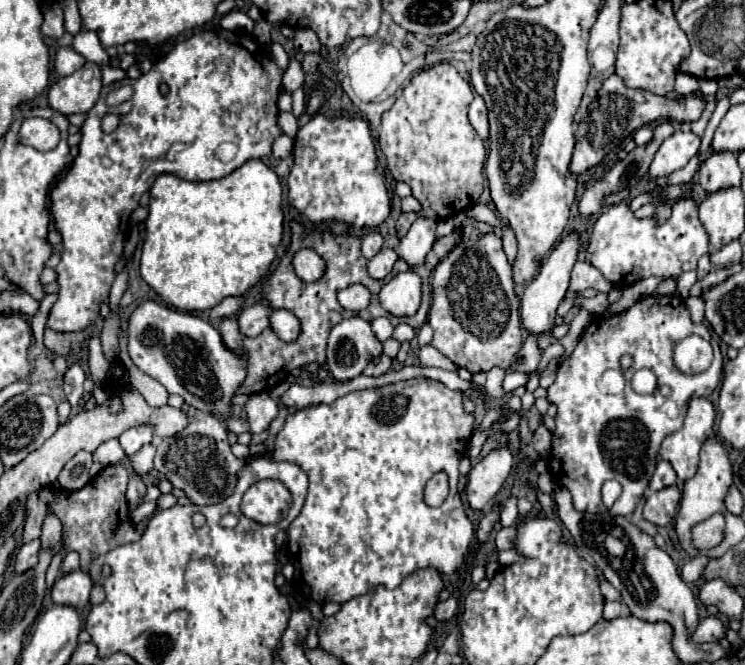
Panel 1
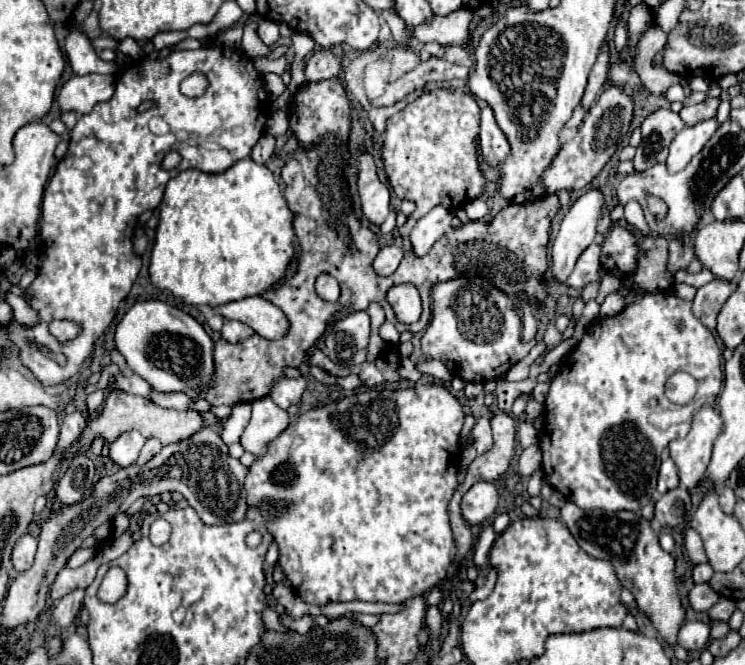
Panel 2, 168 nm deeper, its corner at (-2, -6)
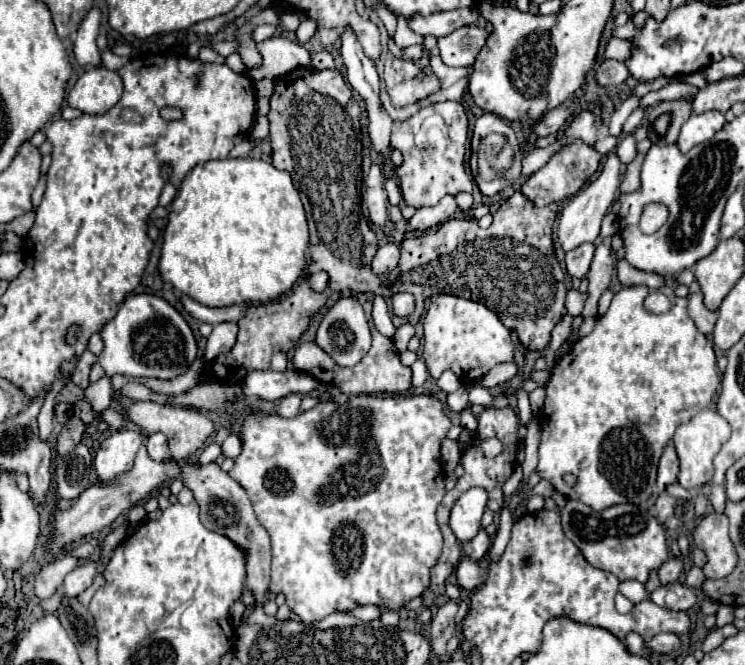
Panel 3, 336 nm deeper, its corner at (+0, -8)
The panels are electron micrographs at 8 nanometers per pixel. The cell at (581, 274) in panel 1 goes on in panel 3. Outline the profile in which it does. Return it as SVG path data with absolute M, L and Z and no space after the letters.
M581 243L579 247L567 251L565 255L565 265L567 265L567 273L571 277L583 277L587 275L589 271L589 265L591 265L591 259L593 259L593 253L595 253L595 247L593 243Z

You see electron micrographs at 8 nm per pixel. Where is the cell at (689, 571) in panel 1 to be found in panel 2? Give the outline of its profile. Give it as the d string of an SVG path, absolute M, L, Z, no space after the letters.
M701 563L701 565L695 565L693 567L693 581L695 583L707 583L713 575L713 569L709 563Z

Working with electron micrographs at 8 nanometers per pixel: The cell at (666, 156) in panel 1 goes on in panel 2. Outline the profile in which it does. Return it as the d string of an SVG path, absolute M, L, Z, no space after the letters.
M707 119L695 127L681 129L669 147L669 157L665 163L669 173L681 171L705 147L705 143L717 131L717 127L719 125L715 119Z

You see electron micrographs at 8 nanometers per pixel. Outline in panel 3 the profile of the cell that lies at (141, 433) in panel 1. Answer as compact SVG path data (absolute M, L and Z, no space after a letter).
M127 429L111 433L107 439L101 441L95 455L95 473L101 483L111 483L133 467L141 437L143 433Z

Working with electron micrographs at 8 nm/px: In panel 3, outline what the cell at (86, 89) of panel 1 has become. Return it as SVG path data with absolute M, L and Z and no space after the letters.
M105 67L87 69L73 89L69 91L67 103L83 113L103 115L107 113L123 95L123 81L117 71Z

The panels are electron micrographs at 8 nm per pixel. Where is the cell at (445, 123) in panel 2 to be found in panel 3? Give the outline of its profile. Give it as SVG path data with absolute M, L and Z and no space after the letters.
M445 101L433 103L407 121L403 121L391 135L391 147L403 151L403 165L397 169L401 179L401 193L411 207L437 205L443 195L457 195L461 191L471 193L473 183L465 173L465 139L467 139L467 115L461 103Z

